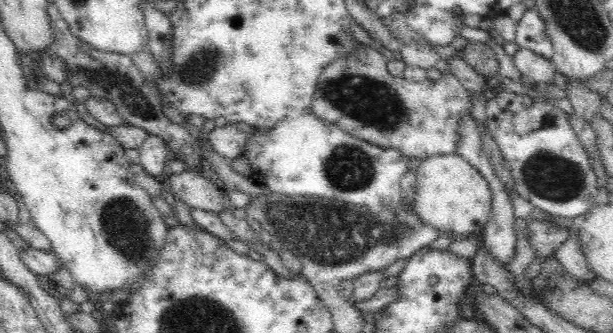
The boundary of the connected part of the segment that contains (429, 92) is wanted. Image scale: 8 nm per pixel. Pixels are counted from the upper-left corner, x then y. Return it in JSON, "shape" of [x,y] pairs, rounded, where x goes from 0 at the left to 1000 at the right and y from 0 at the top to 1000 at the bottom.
{"shape":[[[586,129],[579,162],[533,195],[509,297],[509,342],[566,402],[628,447],[648,447],[685,483],[706,465],[742,462],[752,360],[768,348],[765,276],[739,219],[716,240],[667,243],[641,231],[618,156]]]}

